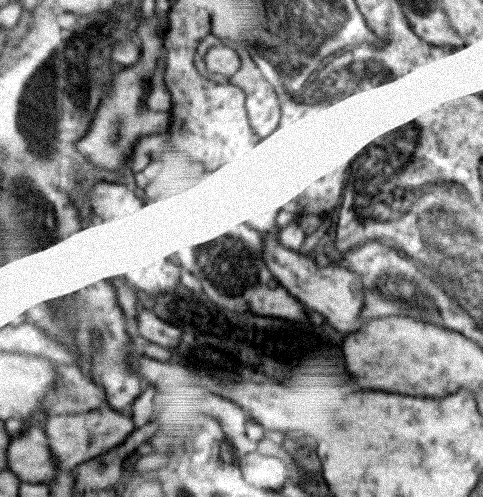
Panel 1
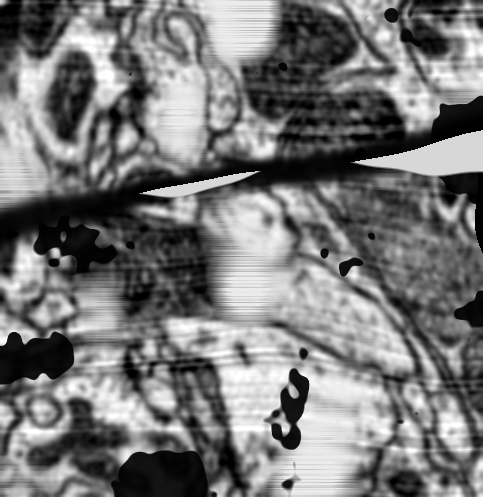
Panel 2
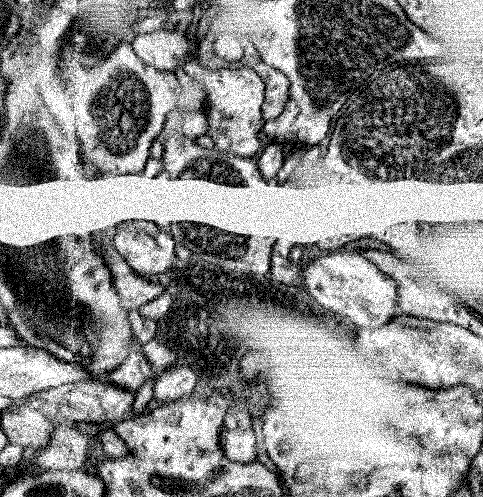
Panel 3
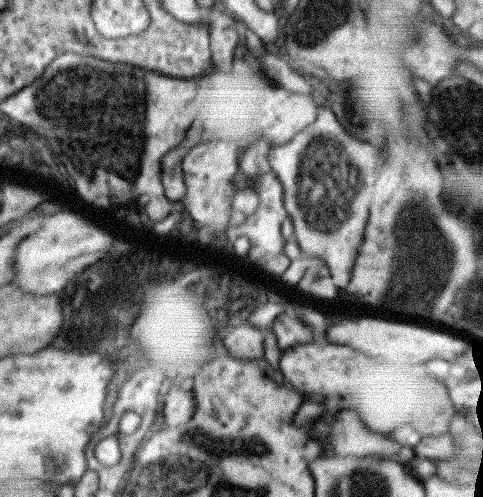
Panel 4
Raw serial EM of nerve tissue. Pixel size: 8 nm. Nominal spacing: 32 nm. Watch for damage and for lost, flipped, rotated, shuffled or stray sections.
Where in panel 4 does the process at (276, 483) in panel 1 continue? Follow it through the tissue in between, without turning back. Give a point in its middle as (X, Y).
(177, 408)

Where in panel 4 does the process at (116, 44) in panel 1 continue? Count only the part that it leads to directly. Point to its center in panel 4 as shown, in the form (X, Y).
(277, 115)

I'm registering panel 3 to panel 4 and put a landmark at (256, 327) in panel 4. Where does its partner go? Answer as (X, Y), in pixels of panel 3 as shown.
(163, 364)

